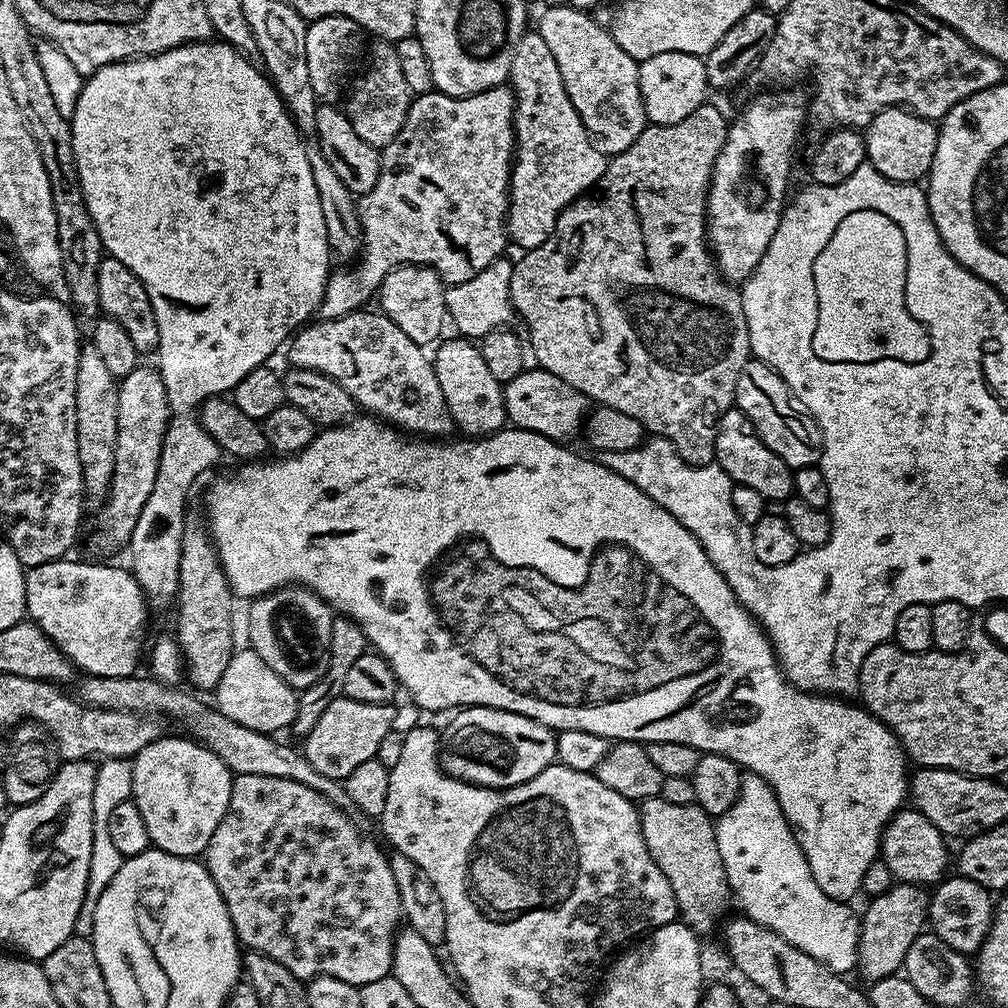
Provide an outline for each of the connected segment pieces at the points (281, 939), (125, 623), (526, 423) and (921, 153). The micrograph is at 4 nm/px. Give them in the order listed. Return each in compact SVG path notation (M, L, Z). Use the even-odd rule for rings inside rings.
M258 774L236 776L230 790L230 806L218 822L218 830L214 830L214 838L210 838L207 848L202 853L203 863L214 878L214 886L218 886L218 894L226 902L226 910L230 910L230 918L234 922L236 938L245 949L254 952L265 952L274 962L282 962L290 974L302 981L313 980L315 976L333 976L342 978L342 982L350 982L363 986L370 982L378 982L378 978L389 975L392 970L392 946L396 942L396 934L402 924L400 895L394 882L392 861L368 836L360 833L360 828L348 817L349 813L330 802L318 790L310 786L302 786L302 782L294 782L286 778L270 778Z
M61 558L27 569L26 616L66 654L73 669L89 676L130 676L140 664L150 609L127 567Z
M539 366L520 372L518 378L503 385L503 389L509 425L525 428L527 432L537 432L557 442L568 442L575 432L581 431L590 408L588 397Z
M887 108L868 123L863 129L864 155L867 163L878 170L888 180L893 180L899 184L916 184L927 177L928 171L932 168L934 154L938 150L938 128L933 121L922 118L918 114L908 111L906 108Z

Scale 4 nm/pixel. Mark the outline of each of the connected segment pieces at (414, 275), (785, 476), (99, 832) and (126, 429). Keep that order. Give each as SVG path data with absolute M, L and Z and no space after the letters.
M401 264L386 274L380 283L378 308L390 318L390 322L394 322L394 326L398 326L398 330L406 333L410 342L421 346L435 345L441 339L440 331L444 328L444 320L446 324L445 289L444 281L432 268L423 264Z
M733 406L722 414L722 418L716 424L716 459L715 463L720 465L733 484L751 486L753 490L758 490L765 501L770 499L787 500L793 495L792 473L793 469L788 467L762 438L754 430L750 418L742 414L740 409Z
M114 758L113 760L100 760L94 778L94 838L90 850L90 874L86 882L86 894L82 902L82 910L78 910L78 922L75 935L91 937L94 926L94 910L98 906L98 898L102 898L102 890L110 886L110 878L118 874L124 865L126 857L118 854L114 841L110 839L110 826L108 825L108 811L118 802L132 800L132 760Z
M137 366L124 376L118 386L118 442L115 444L114 478L108 488L102 507L97 518L96 528L90 536L91 546L102 554L108 554L127 547L130 536L134 532L134 525L141 514L142 506L154 488L157 477L158 462L161 460L161 448L164 436L168 431L171 412L166 398L165 384L159 371L155 367L144 368Z

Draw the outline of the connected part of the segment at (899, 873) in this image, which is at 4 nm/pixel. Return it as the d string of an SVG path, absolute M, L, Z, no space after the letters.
M905 806L892 817L892 821L884 827L884 835L880 837L880 856L890 866L893 881L901 884L918 884L935 886L945 879L950 868L946 838L920 812L911 806Z

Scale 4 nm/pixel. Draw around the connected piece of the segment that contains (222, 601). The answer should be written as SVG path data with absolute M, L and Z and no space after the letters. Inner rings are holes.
M185 519L184 533L182 534L182 558L180 559L180 591L174 601L176 608L176 632L174 639L180 644L180 653L184 655L187 675L192 676L191 687L196 690L208 688L214 690L222 678L222 670L230 666L230 658L234 651L232 645L232 600L234 593L228 586L228 579L224 568L220 565L220 555L212 543L211 535L205 521Z

